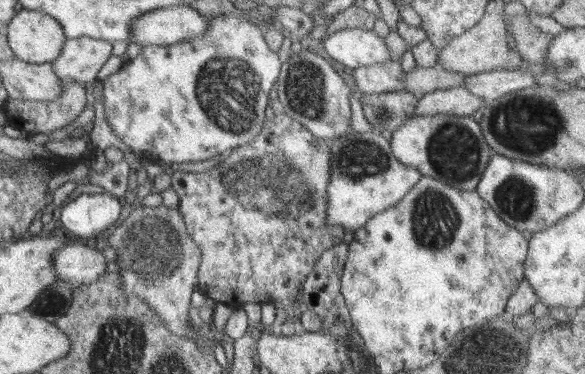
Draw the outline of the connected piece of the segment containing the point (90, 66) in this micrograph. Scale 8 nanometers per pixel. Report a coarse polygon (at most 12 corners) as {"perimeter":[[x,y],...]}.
{"perimeter":[[68,38],[51,66],[61,80],[93,83],[111,44]]}

